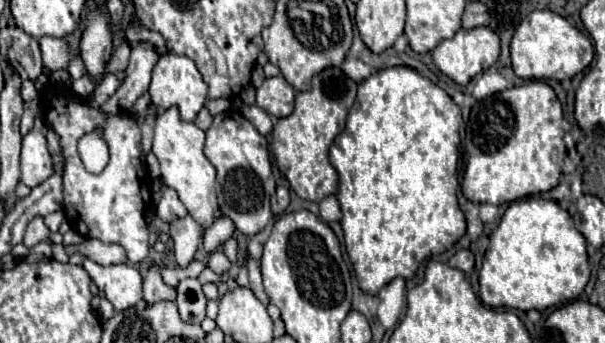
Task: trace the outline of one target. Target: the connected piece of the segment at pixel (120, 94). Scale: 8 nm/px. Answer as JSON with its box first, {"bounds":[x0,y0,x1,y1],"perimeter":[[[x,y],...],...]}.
{"bounds":[99,42,159,114],"perimeter":[[[141,42],[133,46],[129,66],[125,70],[127,76],[119,84],[117,92],[99,108],[101,114],[121,114],[121,110],[129,110],[149,90],[151,70],[157,58],[159,54],[151,48],[151,44]]]}

